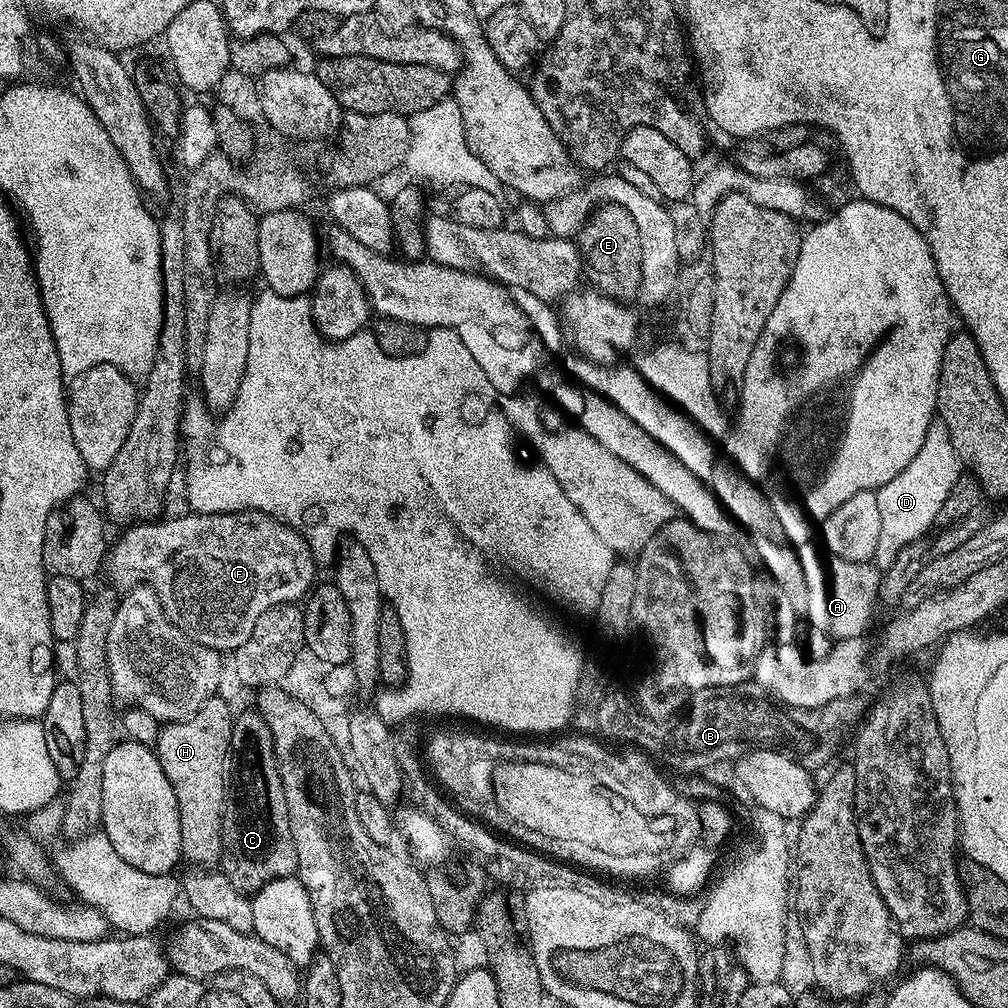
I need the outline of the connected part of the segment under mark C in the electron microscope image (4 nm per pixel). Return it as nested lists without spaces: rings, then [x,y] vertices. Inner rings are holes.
[[[249,710],[249,712],[235,713],[231,742],[235,752],[226,773],[222,814],[222,854],[218,868],[226,878],[230,878],[230,886],[234,886],[234,890],[245,894],[255,894],[258,890],[262,890],[262,886],[266,886],[266,882],[296,876],[298,867],[298,854],[294,850],[294,834],[290,830],[290,814],[286,810],[286,794],[282,790],[282,778],[273,746],[274,738],[270,734],[270,726],[266,726],[266,720],[262,718],[260,712]]]

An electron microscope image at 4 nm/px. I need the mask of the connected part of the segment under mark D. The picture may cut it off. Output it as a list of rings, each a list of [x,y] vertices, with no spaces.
[[[934,418],[930,422],[930,430],[926,430],[926,442],[922,442],[922,450],[918,450],[918,454],[914,454],[910,466],[901,468],[898,474],[894,474],[886,482],[886,486],[875,489],[878,511],[880,511],[880,520],[882,521],[882,530],[878,534],[878,550],[874,550],[874,558],[871,561],[876,568],[880,570],[889,568],[894,562],[894,558],[898,558],[898,554],[902,554],[902,550],[906,550],[906,546],[910,546],[910,542],[925,539],[933,531],[938,518],[938,510],[942,510],[942,502],[946,502],[946,498],[950,498],[950,490],[954,490],[954,482],[958,482],[961,475],[962,465],[950,442],[950,430],[946,430],[946,422]]]

